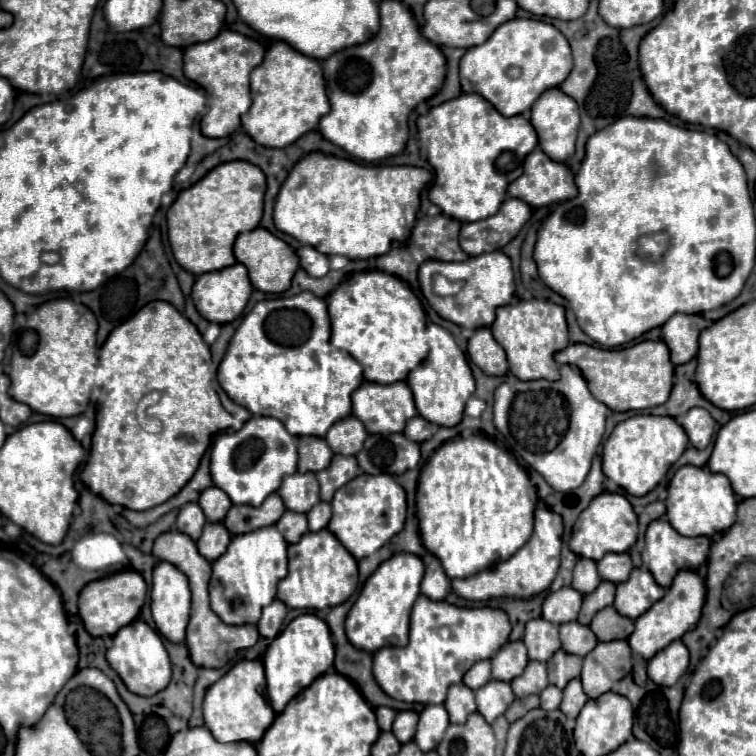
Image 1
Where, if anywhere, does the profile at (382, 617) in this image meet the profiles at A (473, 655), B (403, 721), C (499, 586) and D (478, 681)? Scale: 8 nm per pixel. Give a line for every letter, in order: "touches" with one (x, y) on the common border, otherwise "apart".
A: touches (395, 646)
B: apart
C: apart
D: apart

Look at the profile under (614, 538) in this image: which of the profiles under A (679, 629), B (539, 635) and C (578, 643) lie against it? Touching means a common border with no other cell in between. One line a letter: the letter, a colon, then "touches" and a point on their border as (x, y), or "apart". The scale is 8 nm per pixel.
A: apart
B: apart
C: apart

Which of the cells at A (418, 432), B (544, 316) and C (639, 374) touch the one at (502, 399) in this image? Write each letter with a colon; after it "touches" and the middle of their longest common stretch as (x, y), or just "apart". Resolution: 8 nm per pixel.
A: apart
B: touches (539, 378)
C: touches (587, 385)

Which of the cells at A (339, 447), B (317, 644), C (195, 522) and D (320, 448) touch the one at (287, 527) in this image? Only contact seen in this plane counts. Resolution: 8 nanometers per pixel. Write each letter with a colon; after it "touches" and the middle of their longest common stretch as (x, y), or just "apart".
A: apart
B: apart
C: apart
D: apart

